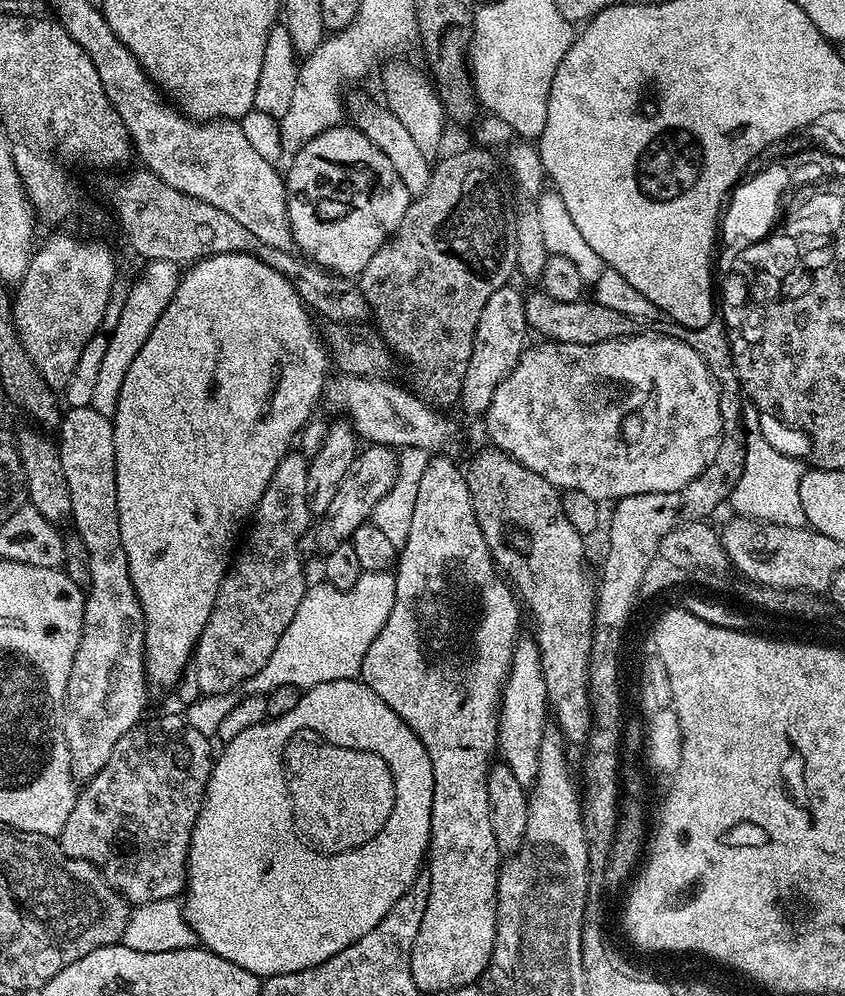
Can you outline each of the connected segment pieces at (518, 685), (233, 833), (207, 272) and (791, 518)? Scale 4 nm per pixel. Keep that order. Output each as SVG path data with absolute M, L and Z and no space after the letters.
M517 639L510 662L508 680L500 694L500 726L496 731L499 759L514 773L525 790L531 789L538 778L538 754L546 725L550 720L546 682L542 674L542 658L535 639Z
M356 678L322 682L321 685L307 689L301 695L298 706L294 706L294 710L290 710L290 714L265 718L262 723L250 726L250 730L242 730L242 734L231 737L225 744L228 745L221 752L219 749L212 765L212 773L208 779L204 801L200 803L200 813L194 822L194 830L190 838L188 878L186 891L182 896L184 920L192 927L197 941L203 947L208 948L214 954L218 954L218 958L226 958L226 962L234 962L234 966L242 966L242 970L250 970L250 974L255 976L267 978L278 974L294 974L302 970L310 970L314 966L334 958L334 954L342 954L342 950L346 950L346 946L350 946L354 942L358 942L358 938L370 934L370 930L374 930L374 926L378 926L378 922L382 922L382 918L386 918L386 914L390 914L390 908L394 906L394 902L398 902L398 898L402 898L402 894L406 894L408 887L416 881L416 877L421 875L428 854L428 839L432 837L430 814L434 802L434 770L430 766L430 754L426 750L426 746L422 746L418 734L414 734L414 730L410 730L410 726L406 726L406 722L402 722L402 718L398 718L398 714L394 714L394 710L390 710L390 706L386 706L386 702L382 702L382 698L378 698L378 694L374 694L374 690L370 690Z
M244 252L208 256L205 260L197 260L181 275L176 293L170 298L166 310L162 310L162 318L158 318L142 350L134 354L130 370L126 370L116 411L111 417L114 430L118 530L122 534L122 546L126 550L130 582L134 586L134 594L138 594L138 602L144 615L144 672L153 689L172 690L180 683L189 667L192 653L196 650L198 638L206 622L210 622L210 610L214 610L218 590L222 586L224 575L228 573L234 549L237 547L236 528L243 526L244 519L246 524L255 513L262 494L266 494L270 478L274 478L274 470L278 470L278 462L282 462L282 458L288 455L293 447L292 439L303 430L316 403L321 403L326 381L330 376L330 353L318 328L316 332L312 325L312 320L314 321L313 313L301 302L296 287L282 274L278 274L278 270L270 270L266 262Z
M745 402L742 406L742 414L746 433L746 458L742 478L738 478L730 497L733 513L736 516L747 516L750 520L759 520L766 524L805 527L808 519L802 510L800 497L800 483L806 471L805 465L799 459L779 453L770 446L760 432L761 412L753 404Z

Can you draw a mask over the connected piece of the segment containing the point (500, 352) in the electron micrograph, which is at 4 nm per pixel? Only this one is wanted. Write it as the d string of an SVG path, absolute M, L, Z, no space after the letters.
M505 286L490 294L490 302L486 302L486 310L482 310L482 318L476 327L474 350L470 354L470 366L466 366L466 378L462 382L458 401L459 407L464 407L468 412L487 412L490 398L494 398L500 383L514 370L526 347L524 339L530 336L524 309L525 297L512 287Z

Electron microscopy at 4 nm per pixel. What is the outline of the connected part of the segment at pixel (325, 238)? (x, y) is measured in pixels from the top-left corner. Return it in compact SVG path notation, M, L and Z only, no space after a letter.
M333 126L330 130L318 134L318 138L310 138L310 142L306 142L306 146L295 149L293 156L296 157L293 158L292 165L289 166L288 172L286 171L284 176L284 189L288 195L286 198L286 210L288 211L293 245L297 249L300 247L301 250L299 249L299 251L311 263L325 268L327 272L334 272L337 276L356 278L359 277L361 270L366 266L366 262L370 262L370 258L374 258L374 254L378 254L378 250L398 230L398 226L408 209L410 197L406 190L406 185L402 183L402 178L398 178L398 173L394 171L394 165L390 163L390 158L386 158L386 154L382 154L382 150L378 150L378 146L374 146L374 142L370 142L370 138L366 138L366 134L362 134L355 126L344 127Z

